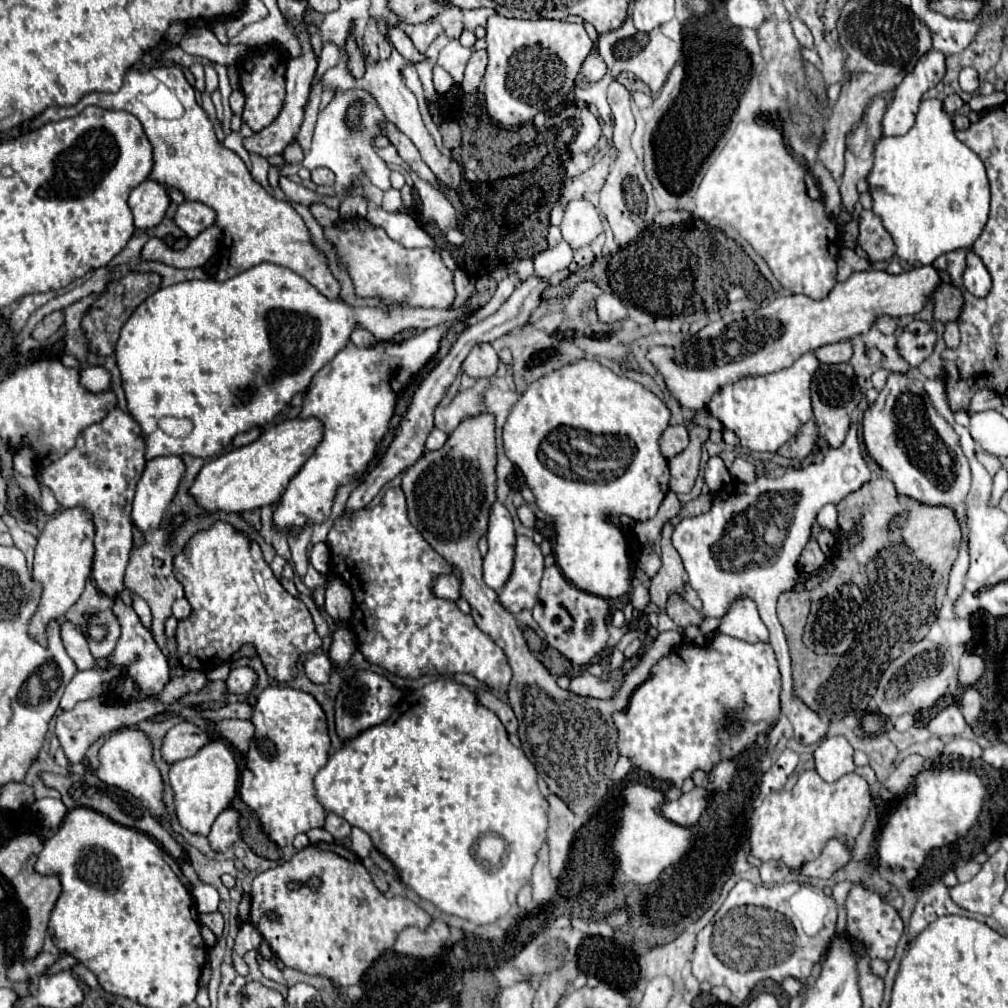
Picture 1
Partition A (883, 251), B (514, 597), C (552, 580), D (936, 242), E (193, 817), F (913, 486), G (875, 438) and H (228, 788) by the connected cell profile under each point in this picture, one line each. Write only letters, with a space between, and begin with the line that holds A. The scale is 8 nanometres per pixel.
A
B
C
D
E H
F G

